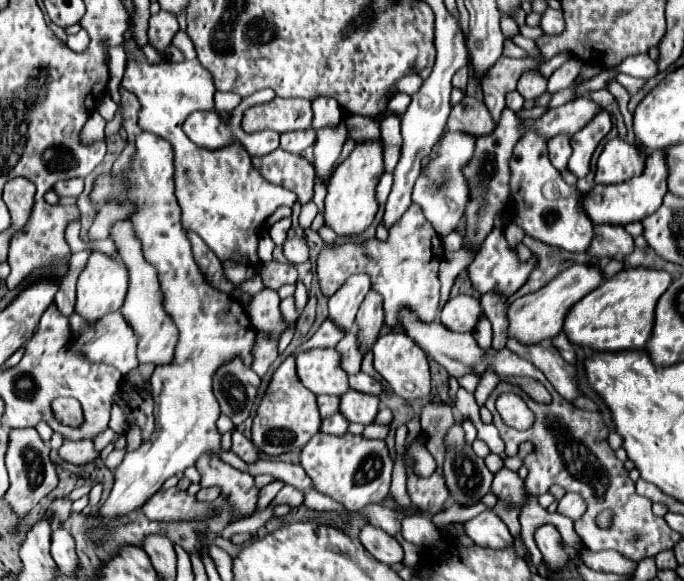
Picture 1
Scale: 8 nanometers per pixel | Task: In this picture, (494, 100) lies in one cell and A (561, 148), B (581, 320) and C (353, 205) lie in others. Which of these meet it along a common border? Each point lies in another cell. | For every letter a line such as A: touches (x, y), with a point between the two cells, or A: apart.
A: apart
B: apart
C: apart

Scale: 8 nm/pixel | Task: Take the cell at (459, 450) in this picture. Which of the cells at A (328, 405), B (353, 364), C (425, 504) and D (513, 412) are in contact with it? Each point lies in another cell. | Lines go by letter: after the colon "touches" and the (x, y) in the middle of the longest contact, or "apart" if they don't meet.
A: apart
B: apart
C: touches (446, 486)
D: apart

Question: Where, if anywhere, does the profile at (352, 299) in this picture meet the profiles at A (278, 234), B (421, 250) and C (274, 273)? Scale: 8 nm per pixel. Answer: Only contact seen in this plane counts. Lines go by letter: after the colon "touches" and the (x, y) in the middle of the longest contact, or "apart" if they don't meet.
A: apart
B: touches (352, 275)
C: apart

